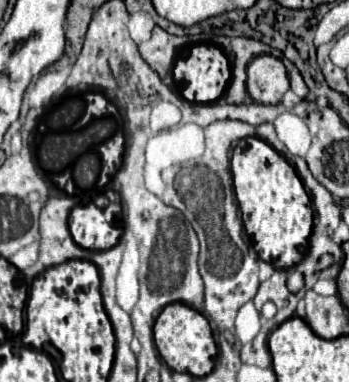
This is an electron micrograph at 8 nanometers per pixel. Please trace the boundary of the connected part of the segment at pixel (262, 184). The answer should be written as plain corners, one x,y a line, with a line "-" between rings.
257,136
243,138
235,146
231,174
241,218
253,238
255,252
275,268
293,268
309,252
309,234
313,232
313,208
299,174
283,154

